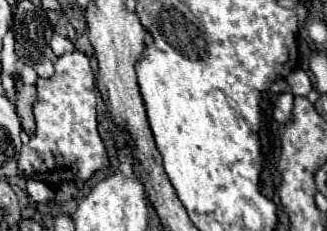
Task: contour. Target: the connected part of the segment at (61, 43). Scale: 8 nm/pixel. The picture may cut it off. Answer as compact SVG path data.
M53 34L53 38L51 38L51 48L53 48L55 56L63 56L63 54L71 52L75 46L73 46L71 40L67 40L67 38L59 36L59 34Z

